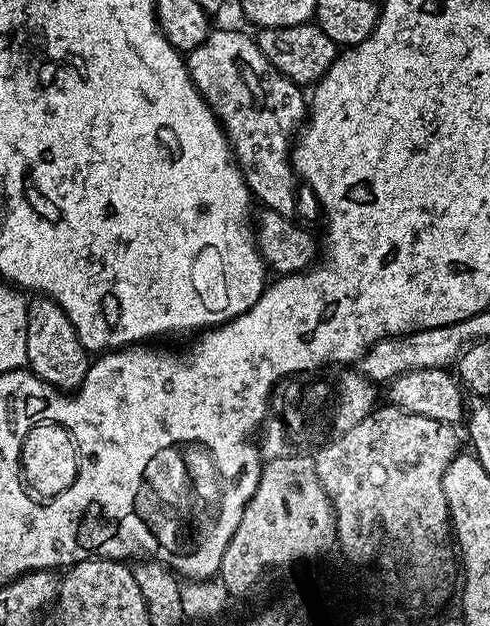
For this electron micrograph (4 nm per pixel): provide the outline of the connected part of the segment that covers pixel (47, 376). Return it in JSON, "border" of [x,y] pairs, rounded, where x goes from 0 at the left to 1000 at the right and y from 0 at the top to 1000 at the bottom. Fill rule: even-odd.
{"border":[[[76,471],[57,479],[57,513],[53,514],[55,586],[78,604],[124,623],[153,623],[176,604],[184,565],[167,553],[135,495],[102,473]]]}

